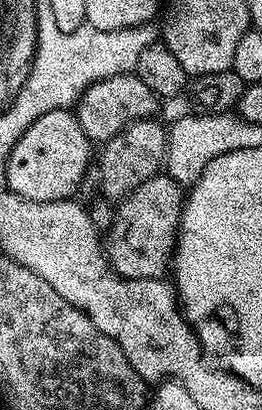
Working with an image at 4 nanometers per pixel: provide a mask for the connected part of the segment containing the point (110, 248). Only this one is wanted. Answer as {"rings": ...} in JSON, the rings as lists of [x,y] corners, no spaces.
{"rings":[[[159,173],[143,181],[143,185],[135,189],[135,193],[116,204],[113,224],[109,226],[103,239],[105,253],[109,256],[109,266],[124,279],[162,278],[173,262],[182,206],[182,184],[170,179],[168,174]]]}

